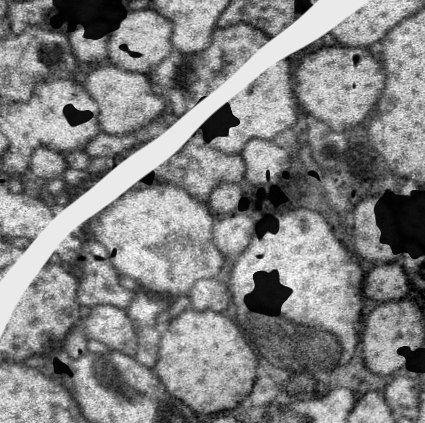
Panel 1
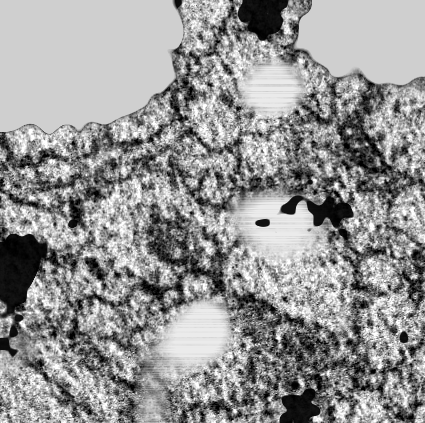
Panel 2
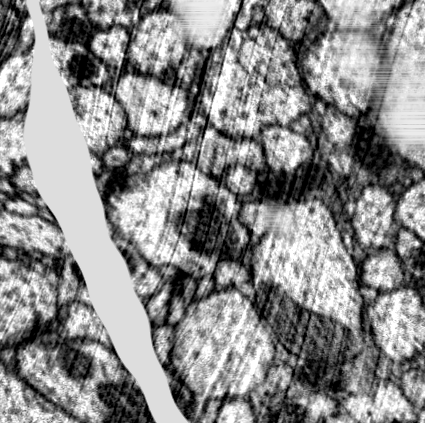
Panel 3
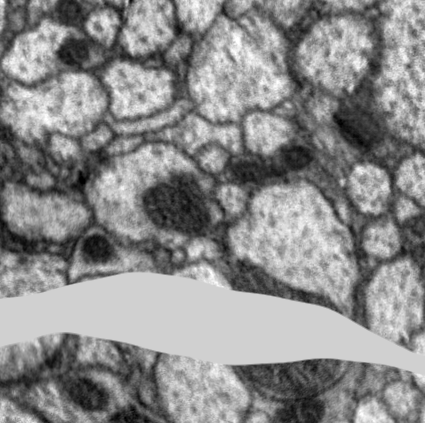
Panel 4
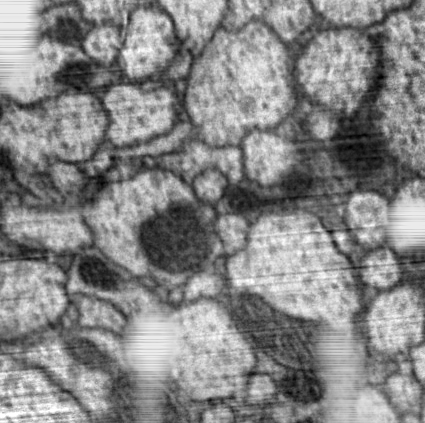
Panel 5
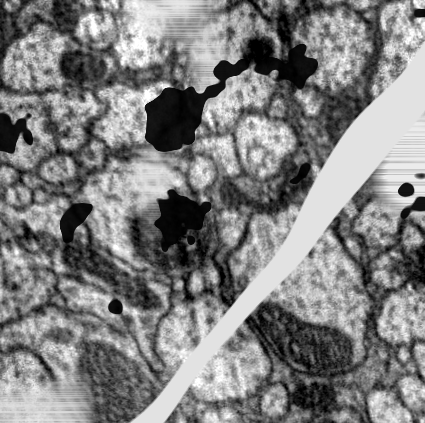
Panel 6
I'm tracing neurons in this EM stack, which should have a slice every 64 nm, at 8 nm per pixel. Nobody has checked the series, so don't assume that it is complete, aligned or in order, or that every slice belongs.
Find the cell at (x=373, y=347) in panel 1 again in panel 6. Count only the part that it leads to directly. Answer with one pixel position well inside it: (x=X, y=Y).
(x=409, y=313)

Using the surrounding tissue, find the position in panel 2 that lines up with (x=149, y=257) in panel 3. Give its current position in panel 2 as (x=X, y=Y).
(x=118, y=268)

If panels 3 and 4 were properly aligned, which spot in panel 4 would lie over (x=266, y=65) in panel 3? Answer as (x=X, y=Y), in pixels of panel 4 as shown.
(x=254, y=54)

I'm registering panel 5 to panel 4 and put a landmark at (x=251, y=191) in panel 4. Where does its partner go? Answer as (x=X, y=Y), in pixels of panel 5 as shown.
(x=249, y=219)

